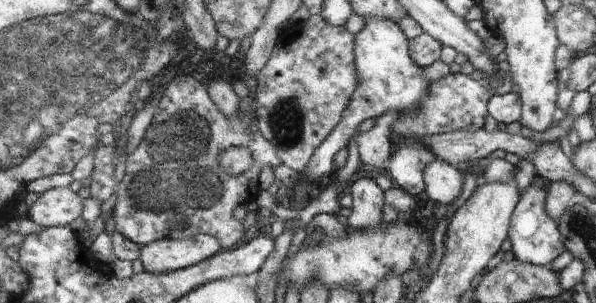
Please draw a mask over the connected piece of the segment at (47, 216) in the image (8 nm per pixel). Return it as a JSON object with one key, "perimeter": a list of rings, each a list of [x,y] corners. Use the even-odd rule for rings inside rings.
{"perimeter":[[[55,187],[40,194],[37,201],[29,207],[27,218],[44,228],[63,227],[75,222],[83,214],[84,192],[73,192],[69,187]]]}

